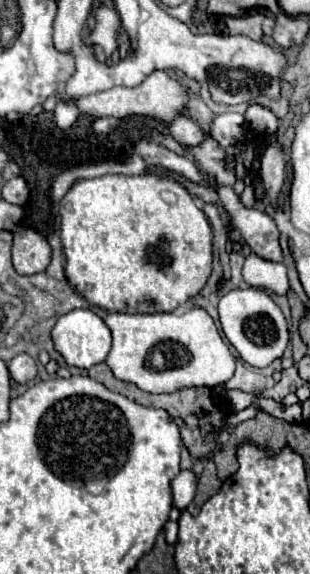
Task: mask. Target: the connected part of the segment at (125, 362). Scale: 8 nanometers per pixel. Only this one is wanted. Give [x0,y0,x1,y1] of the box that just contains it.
[104,308,234,394]

